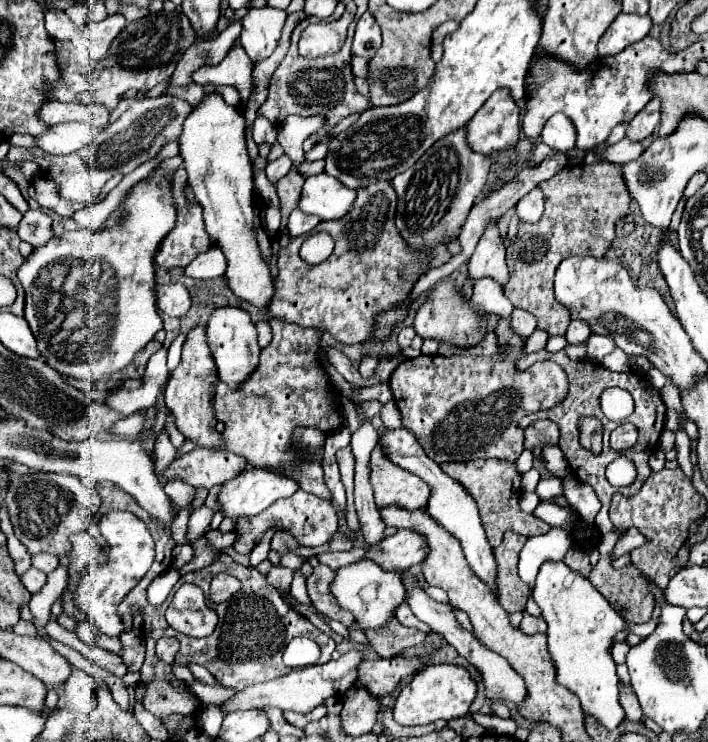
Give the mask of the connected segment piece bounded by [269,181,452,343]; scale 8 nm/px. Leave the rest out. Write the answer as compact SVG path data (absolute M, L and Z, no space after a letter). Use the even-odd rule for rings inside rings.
M376 181L356 191L356 205L340 221L320 221L308 235L326 231L336 247L332 255L320 265L308 265L300 259L300 245L308 237L290 237L286 247L278 249L278 277L274 279L276 293L269 310L276 319L296 323L300 327L312 327L318 331L330 331L340 343L368 341L372 319L380 309L400 301L406 291L412 290L418 279L427 272L447 263L452 254L440 247L428 267L424 267L414 253L406 249L404 239L394 225L396 193L392 183Z

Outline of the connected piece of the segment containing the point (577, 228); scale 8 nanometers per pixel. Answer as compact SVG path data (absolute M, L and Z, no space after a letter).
M596 159L590 165L578 165L568 167L574 169L574 173L556 173L552 179L542 181L538 187L544 193L546 209L544 217L538 223L520 223L518 225L518 239L514 243L516 247L516 265L508 265L510 269L510 281L504 285L504 295L512 301L514 307L530 311L538 319L538 329L546 331L548 335L564 335L570 323L568 309L560 305L554 297L554 273L562 259L568 257L568 249L572 249L572 255L594 255L604 257L614 241L614 223L628 215L630 203L634 201L628 193L628 187L624 187L624 175L620 163L610 163L606 159Z

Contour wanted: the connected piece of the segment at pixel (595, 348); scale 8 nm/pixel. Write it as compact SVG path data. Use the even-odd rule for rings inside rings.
M590 335L590 339L588 339L588 357L592 361L602 361L602 357L612 353L614 349L616 349L616 343L612 341L612 337Z

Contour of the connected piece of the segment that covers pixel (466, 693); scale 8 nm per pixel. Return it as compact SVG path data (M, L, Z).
M442 663L426 667L406 683L394 705L394 721L400 725L426 725L438 719L450 721L456 717L468 717L470 705L476 699L476 681L462 665Z

